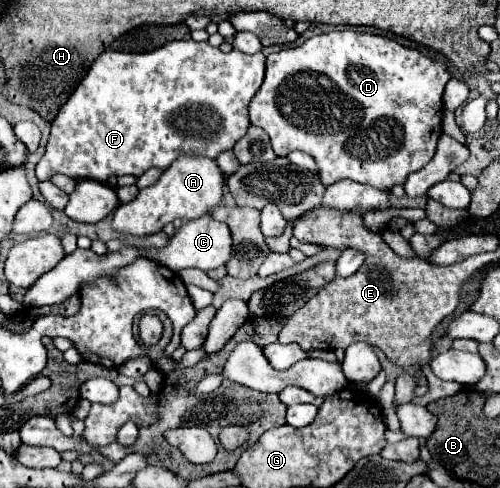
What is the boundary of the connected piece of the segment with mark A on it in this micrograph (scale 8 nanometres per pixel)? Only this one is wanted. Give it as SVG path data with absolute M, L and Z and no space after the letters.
M183 155L169 169L163 171L163 175L155 185L141 189L133 201L121 203L113 215L111 227L117 233L143 237L143 235L159 233L167 223L175 219L197 219L211 207L219 205L223 195L223 185L225 185L225 177L213 159Z

